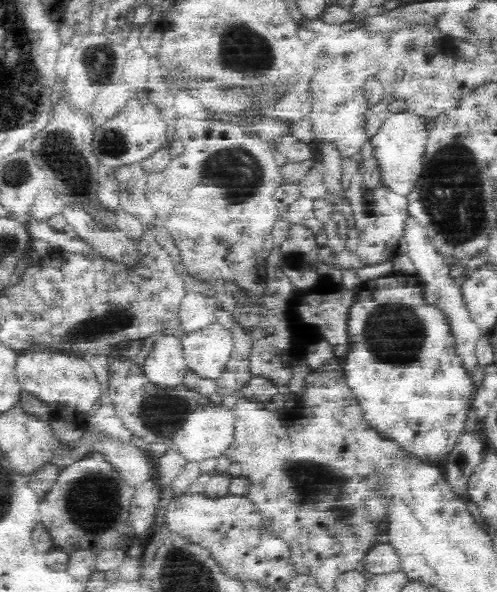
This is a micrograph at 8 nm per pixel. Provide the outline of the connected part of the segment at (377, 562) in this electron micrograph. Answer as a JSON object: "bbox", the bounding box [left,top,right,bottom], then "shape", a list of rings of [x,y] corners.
{"bbox":[361,540,401,576],"shape":[[[381,540],[364,556],[361,569],[369,576],[379,576],[401,571],[401,563],[392,545]]]}

